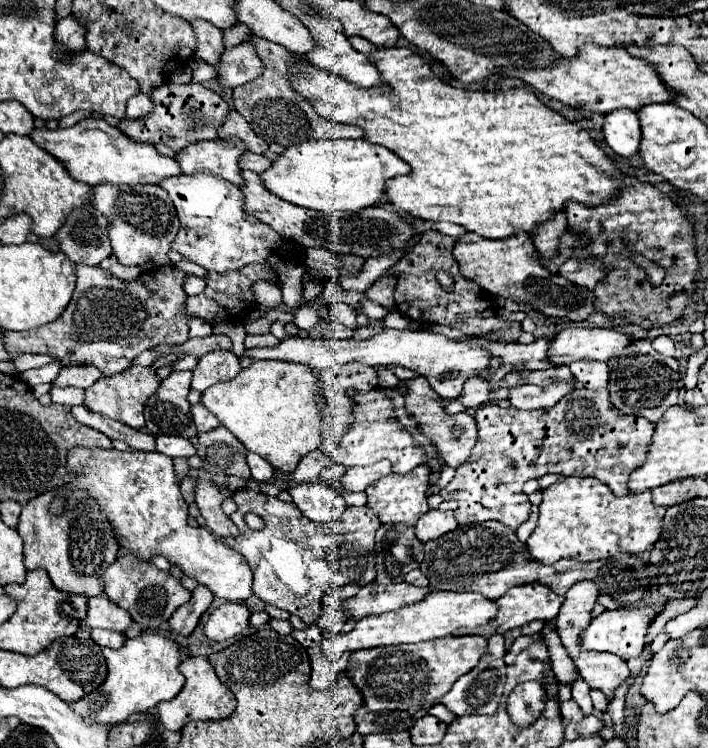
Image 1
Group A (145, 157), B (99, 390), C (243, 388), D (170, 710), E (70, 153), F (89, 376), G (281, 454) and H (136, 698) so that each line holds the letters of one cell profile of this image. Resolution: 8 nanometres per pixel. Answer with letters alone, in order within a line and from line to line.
A E
B
C G
D
F
H

